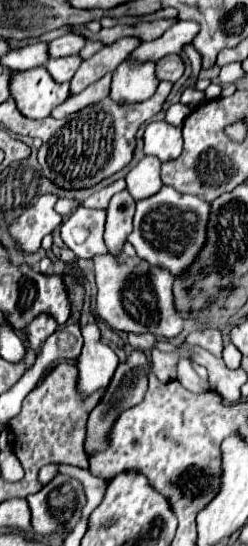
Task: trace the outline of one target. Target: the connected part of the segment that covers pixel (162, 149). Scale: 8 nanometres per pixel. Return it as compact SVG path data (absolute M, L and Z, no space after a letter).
M160 120L160 122L150 122L144 130L144 152L148 156L156 156L160 162L168 162L174 160L182 154L182 130Z

